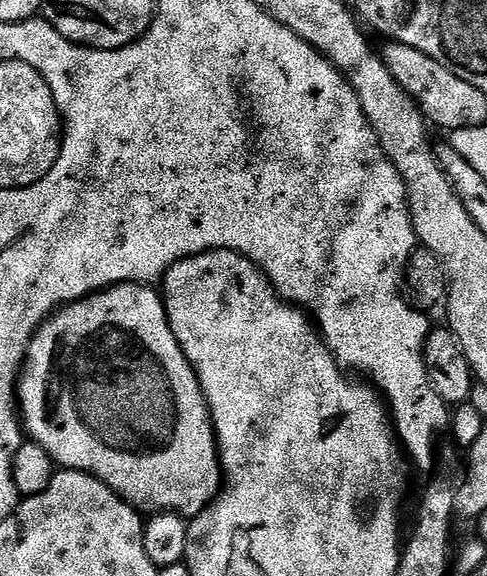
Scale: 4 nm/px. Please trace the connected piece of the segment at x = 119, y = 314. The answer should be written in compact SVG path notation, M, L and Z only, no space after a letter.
M123 282L120 286L110 286L108 290L100 290L98 294L91 294L79 302L71 302L68 306L56 310L39 327L39 331L31 339L27 356L23 359L17 383L17 410L30 441L45 448L45 452L49 452L56 467L91 474L140 512L146 510L166 512L190 520L196 518L206 506L210 506L221 493L223 468L219 464L219 443L215 441L215 425L211 422L211 409L207 406L199 377L189 364L178 340L173 336L160 291L150 285Z

